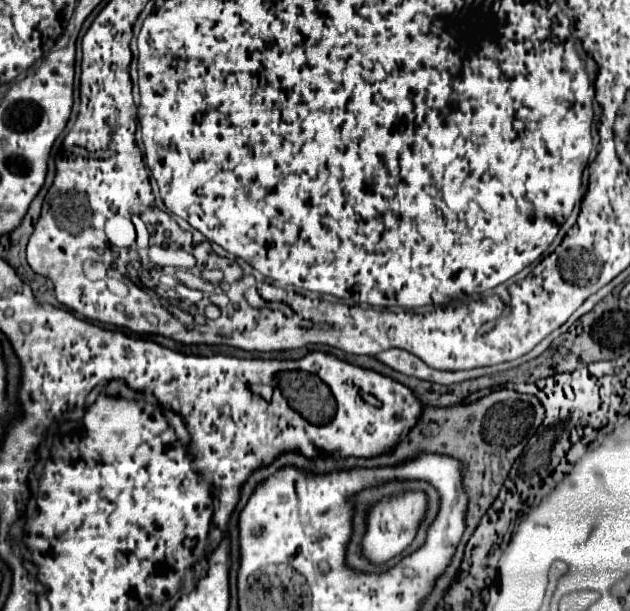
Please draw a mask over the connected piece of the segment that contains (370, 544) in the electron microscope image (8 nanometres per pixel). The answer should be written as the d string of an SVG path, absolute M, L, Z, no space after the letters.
M402 493L398 497L390 497L378 505L374 505L368 513L368 531L364 535L364 555L372 563L384 563L394 555L402 553L414 539L418 523L424 517L424 493Z

